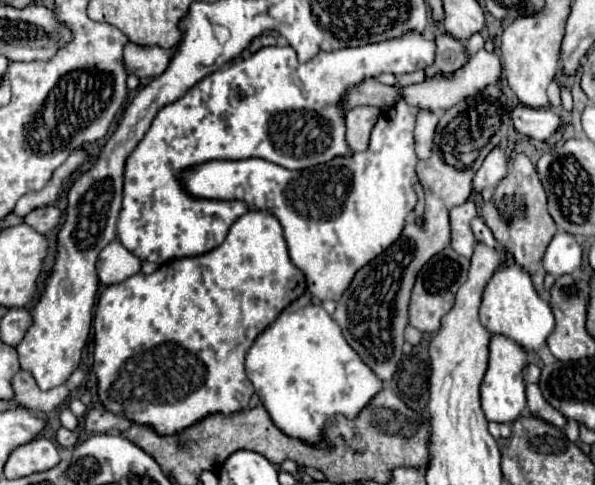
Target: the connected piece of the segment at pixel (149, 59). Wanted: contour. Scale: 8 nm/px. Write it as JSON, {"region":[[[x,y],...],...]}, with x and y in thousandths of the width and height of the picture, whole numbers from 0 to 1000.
{"region":[[[215,87],[208,95],[208,140],[215,153],[252,165],[259,157],[269,157],[282,140],[282,128],[289,115],[292,115],[292,103],[276,103],[266,95],[242,99]]]}

